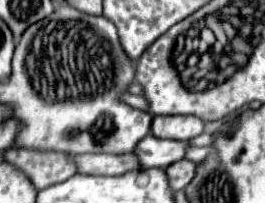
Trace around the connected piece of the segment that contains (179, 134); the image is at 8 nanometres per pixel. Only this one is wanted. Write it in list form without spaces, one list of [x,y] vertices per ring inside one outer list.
[[[155,115],[151,133],[159,139],[189,141],[203,133],[203,121],[193,115]]]

